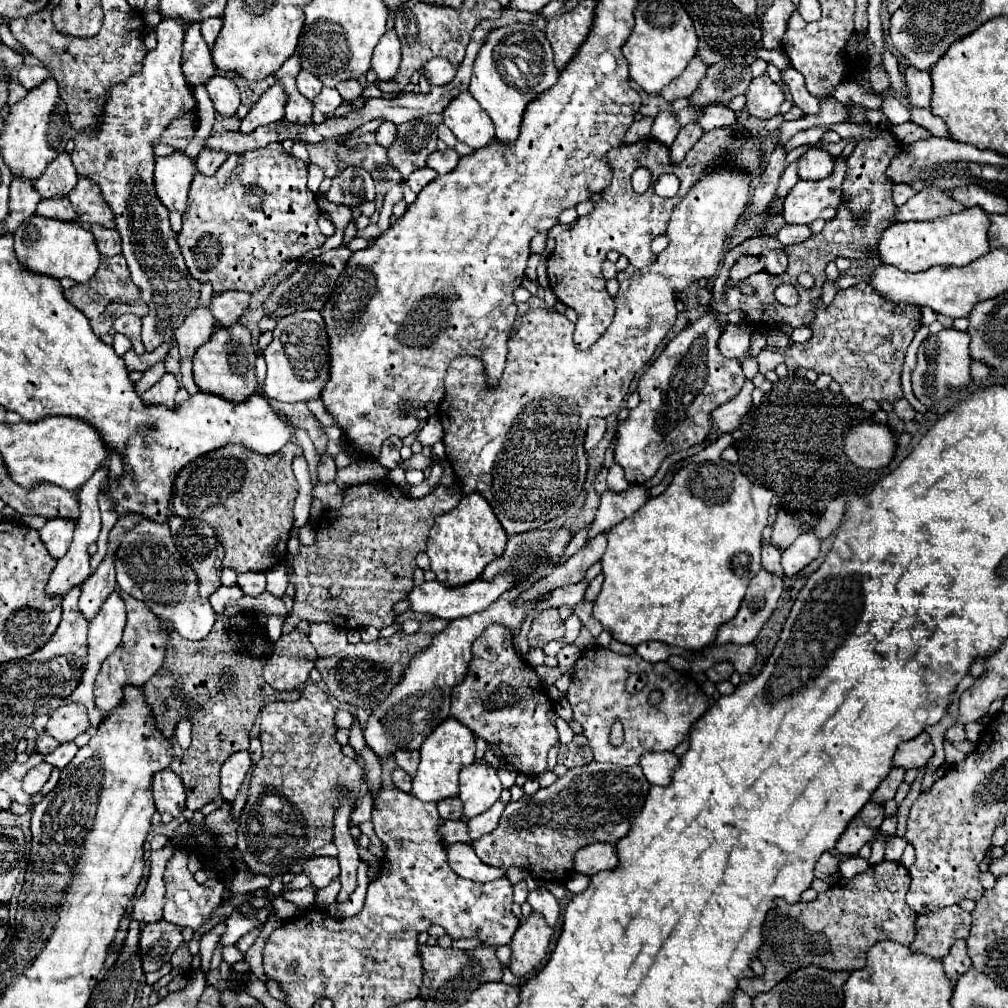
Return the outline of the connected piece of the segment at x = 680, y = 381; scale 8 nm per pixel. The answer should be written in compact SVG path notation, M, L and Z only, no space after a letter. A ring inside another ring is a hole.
M710 310L688 324L656 358L638 382L640 404L616 428L614 460L622 466L630 484L650 480L664 458L674 452L702 444L710 432L710 412L738 394L744 384L744 372L738 360L728 360L718 352L722 324Z

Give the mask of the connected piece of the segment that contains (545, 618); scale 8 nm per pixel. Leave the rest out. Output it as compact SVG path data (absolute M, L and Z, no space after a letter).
M548 608L534 618L528 642L534 648L544 648L548 642L560 640L562 636L564 636L564 622L558 614L558 608Z

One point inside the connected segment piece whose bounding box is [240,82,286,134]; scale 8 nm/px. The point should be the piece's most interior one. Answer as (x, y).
(270, 108)

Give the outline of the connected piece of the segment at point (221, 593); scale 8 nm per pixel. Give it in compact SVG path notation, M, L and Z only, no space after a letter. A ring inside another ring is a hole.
M238 584L234 586L220 586L212 596L210 596L210 602L212 602L212 608L216 614L222 614L228 606L234 606L240 598L244 596L242 588Z

